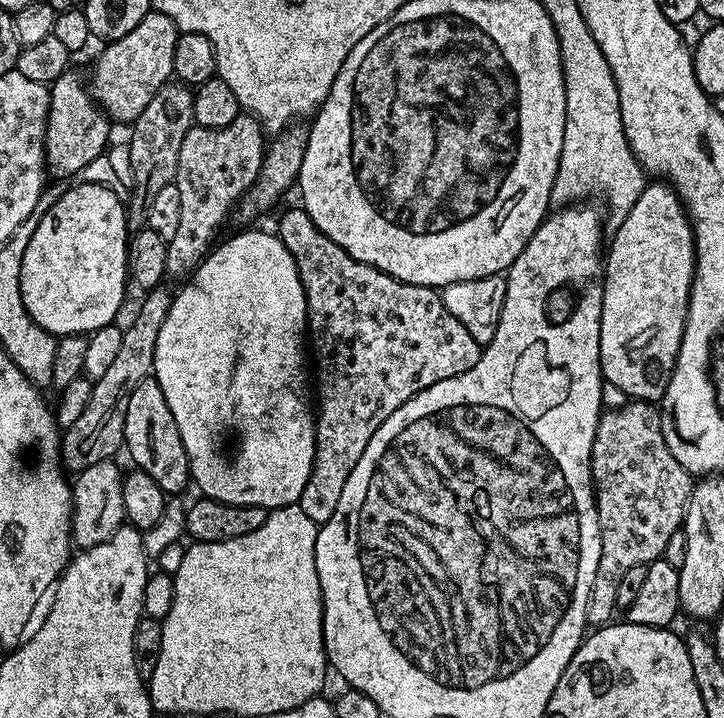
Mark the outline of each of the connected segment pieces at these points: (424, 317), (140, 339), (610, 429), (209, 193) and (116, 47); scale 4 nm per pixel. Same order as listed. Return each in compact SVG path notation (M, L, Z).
M296 206L296 208L286 209L281 214L276 228L274 227L274 232L279 236L282 246L286 246L286 250L290 250L290 258L294 258L294 266L300 275L308 307L306 336L310 341L311 363L312 360L316 363L316 396L320 399L320 408L318 404L318 411L314 416L316 449L314 450L312 473L302 490L298 503L302 514L306 514L306 518L310 518L319 526L332 517L334 510L338 510L338 498L342 498L342 489L346 487L346 478L350 478L350 470L354 470L354 466L358 466L358 458L362 458L362 450L366 450L370 438L374 438L374 434L382 426L382 422L386 422L386 418L390 418L390 414L394 414L394 410L398 410L398 406L405 404L412 396L434 386L434 382L442 382L446 378L454 378L458 374L470 370L470 366L474 366L478 362L482 346L478 342L474 342L474 338L470 338L470 330L466 330L466 326L462 326L462 322L458 322L458 318L454 318L454 314L450 314L450 310L446 310L443 295L437 289L427 288L421 284L407 284L390 274L378 271L377 268L366 262L356 260L345 248L338 246L326 234L322 234L322 230L318 230L312 216L309 212L305 212L303 207Z
M161 286L147 289L145 296L148 297L141 302L140 309L137 310L136 317L132 320L132 325L127 325L124 328L122 343L117 356L114 357L114 362L106 369L106 374L102 374L102 378L94 381L90 402L86 402L86 410L82 410L78 422L74 422L74 426L70 426L63 433L60 455L63 467L69 473L78 474L82 470L86 470L86 466L94 466L94 462L113 459L117 455L115 452L124 448L124 411L128 405L128 399L134 390L134 386L143 384L149 379L154 362L154 346L158 342L158 330L162 330L162 322L166 322L168 308L172 304L173 293L167 292L166 288Z
M627 402L620 409L607 409L598 422L592 447L592 486L596 497L596 513L600 527L602 554L598 558L598 570L594 574L594 586L588 599L588 624L603 626L617 615L616 599L618 582L630 566L649 565L663 557L670 534L681 531L688 500L692 497L693 477L670 454L666 438L662 434L660 412L652 402Z
M241 114L234 118L228 126L222 126L221 128L201 128L199 126L193 126L186 136L182 138L182 146L178 150L178 170L176 171L176 178L174 183L178 186L178 195L182 197L182 222L178 222L178 231L174 233L174 238L168 241L168 249L166 250L166 273L169 277L181 276L181 278L187 278L195 272L196 267L200 264L200 261L208 255L210 249L213 247L214 241L217 239L216 231L220 228L220 223L224 220L224 215L228 212L228 207L235 205L237 201L243 197L244 193L251 188L252 183L256 181L256 175L260 172L260 164L264 161L264 150L266 147L266 133L263 128L260 127L260 123L256 121L255 116L247 114Z
M149 10L122 38L105 43L92 68L90 76L90 91L92 99L108 113L113 121L125 120L131 122L146 110L150 98L154 98L157 90L163 84L173 79L174 42L178 29L174 21L166 14Z

